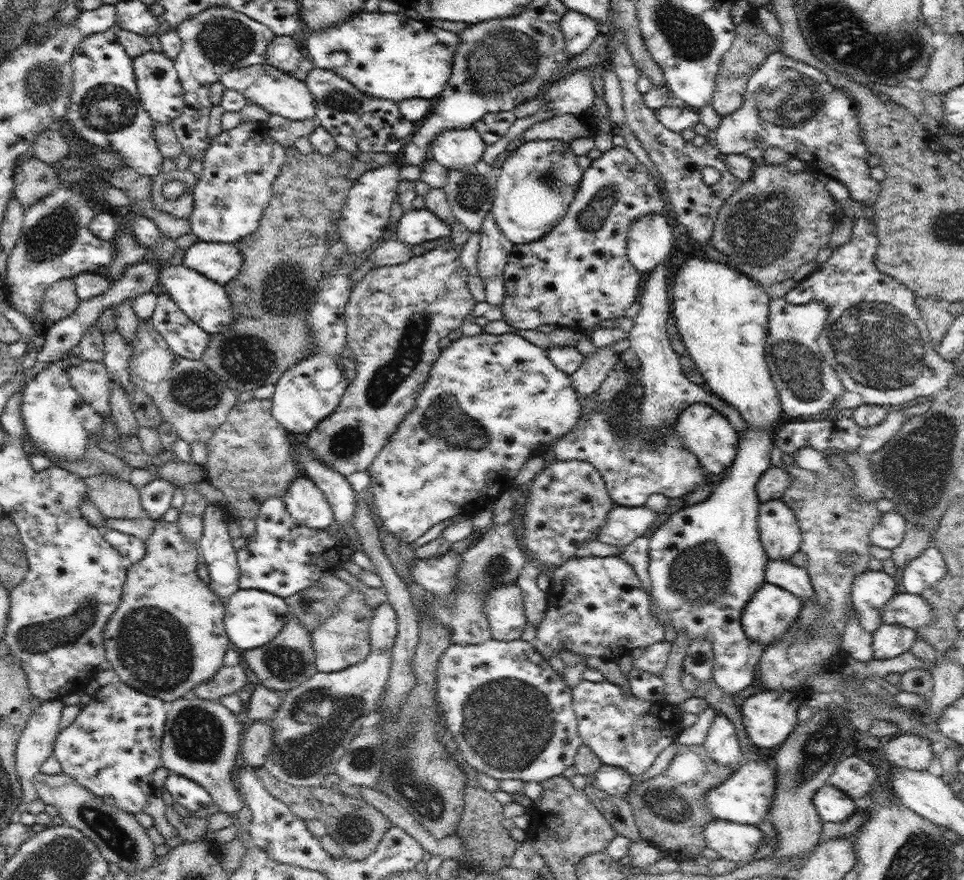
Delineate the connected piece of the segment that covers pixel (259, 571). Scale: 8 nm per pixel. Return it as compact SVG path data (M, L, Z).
M272 496L260 506L259 514L254 519L256 531L246 546L237 550L237 563L240 589L258 589L285 599L308 588L324 572L344 569L350 558L342 555L346 544L340 538L330 534L328 529L315 529L297 523L287 512L283 501L282 497Z

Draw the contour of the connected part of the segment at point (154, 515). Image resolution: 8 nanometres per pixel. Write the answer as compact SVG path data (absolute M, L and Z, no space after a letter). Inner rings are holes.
M152 478L143 487L138 488L140 505L145 511L145 517L154 521L160 519L171 508L171 501L176 489L176 484L170 484L168 480Z

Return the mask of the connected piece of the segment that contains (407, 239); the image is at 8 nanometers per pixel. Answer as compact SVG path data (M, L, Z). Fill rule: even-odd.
M426 208L405 212L398 220L396 238L410 246L451 235L450 226Z

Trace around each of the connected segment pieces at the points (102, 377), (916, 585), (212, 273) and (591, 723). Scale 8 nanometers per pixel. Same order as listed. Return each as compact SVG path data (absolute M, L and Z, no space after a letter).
M77 355L66 370L72 388L75 388L98 414L108 420L111 416L111 379L105 365L102 362L83 360Z
M930 545L918 557L910 562L902 571L901 587L910 594L920 595L928 587L934 586L946 575L947 566L938 547Z
M199 241L186 249L183 264L225 285L240 273L243 257L237 244Z
M580 680L573 688L573 708L583 744L590 747L604 765L622 768L634 778L648 772L660 753L684 730L677 709L665 701L650 702L632 693L626 694L619 685L607 680Z

